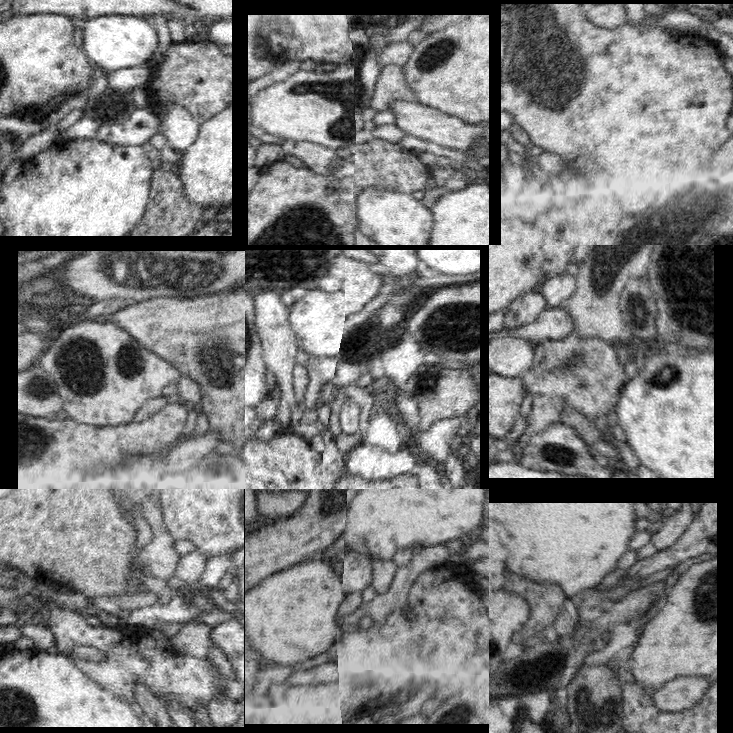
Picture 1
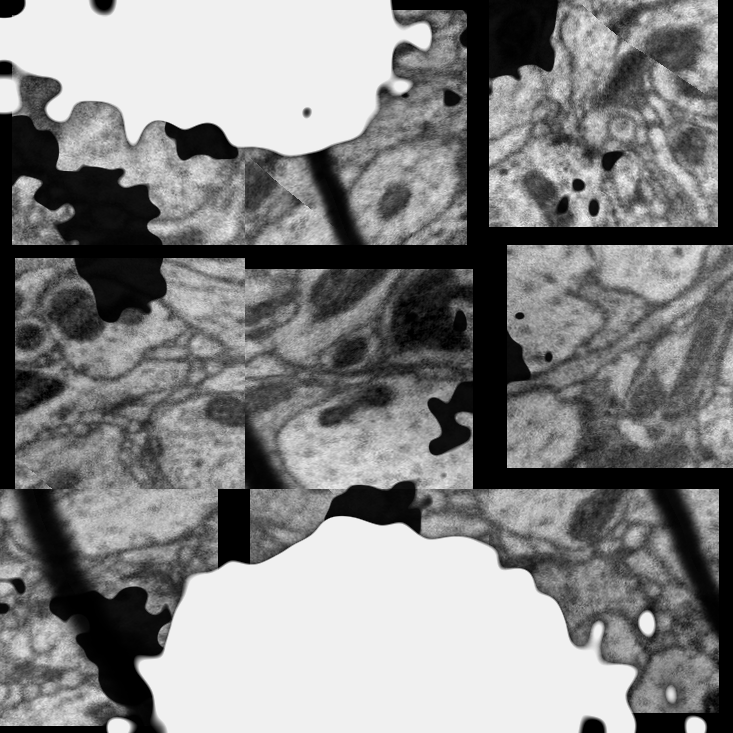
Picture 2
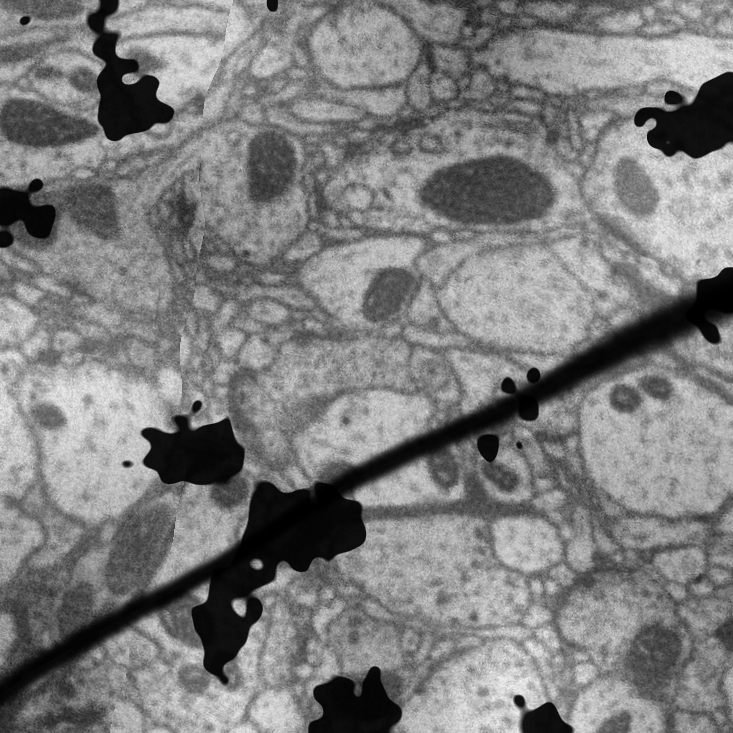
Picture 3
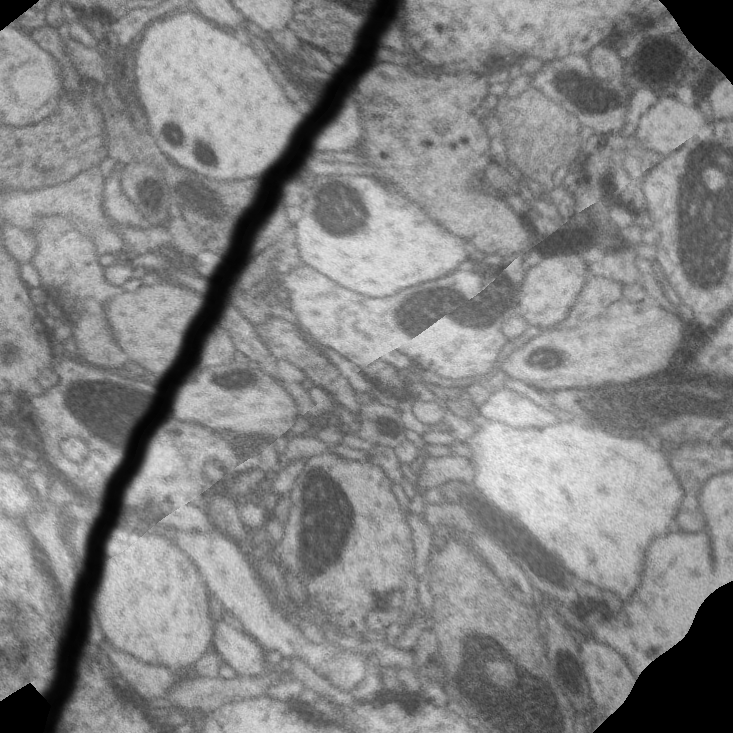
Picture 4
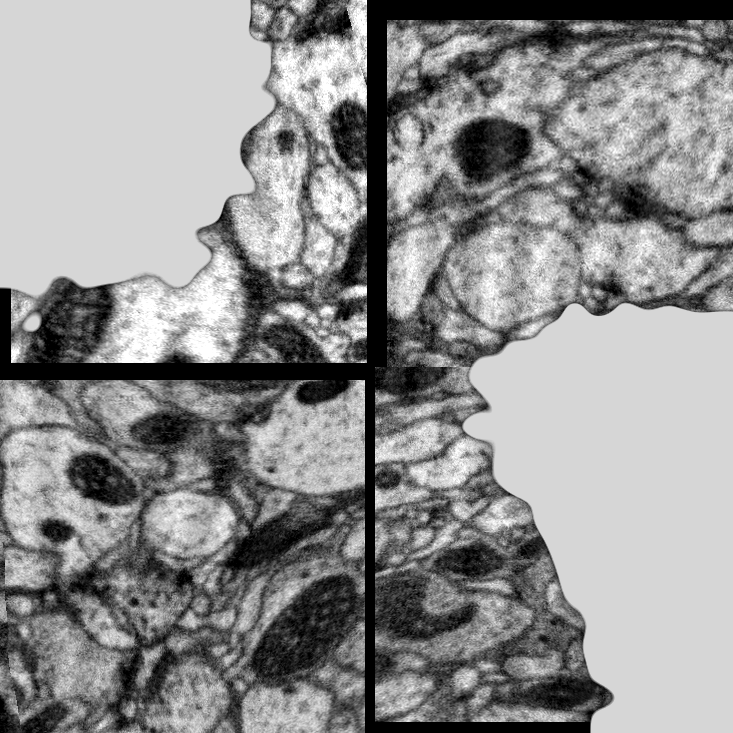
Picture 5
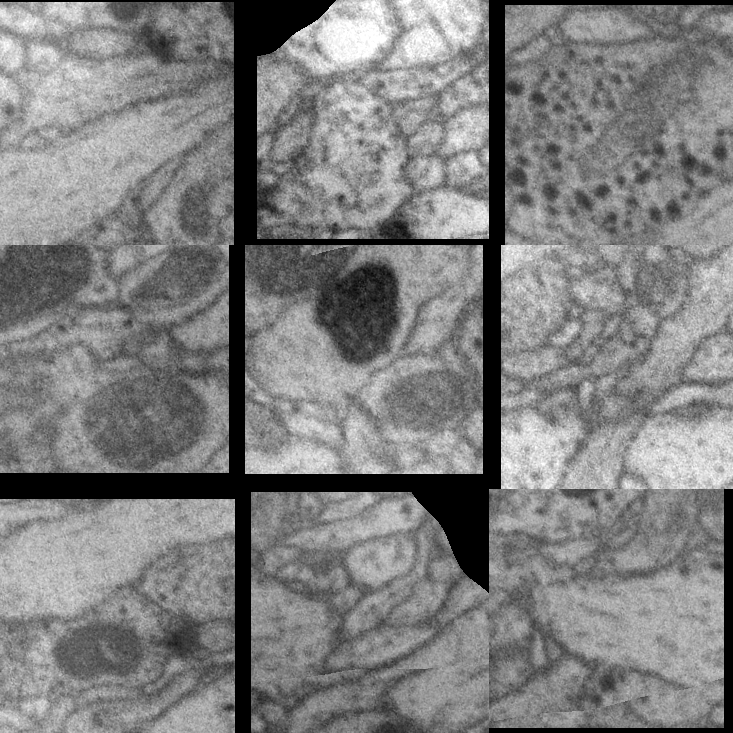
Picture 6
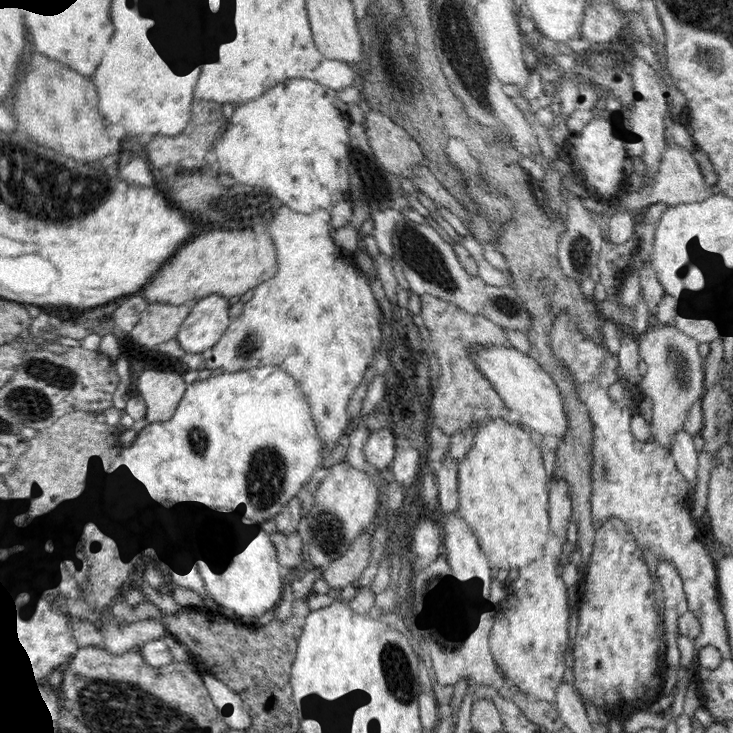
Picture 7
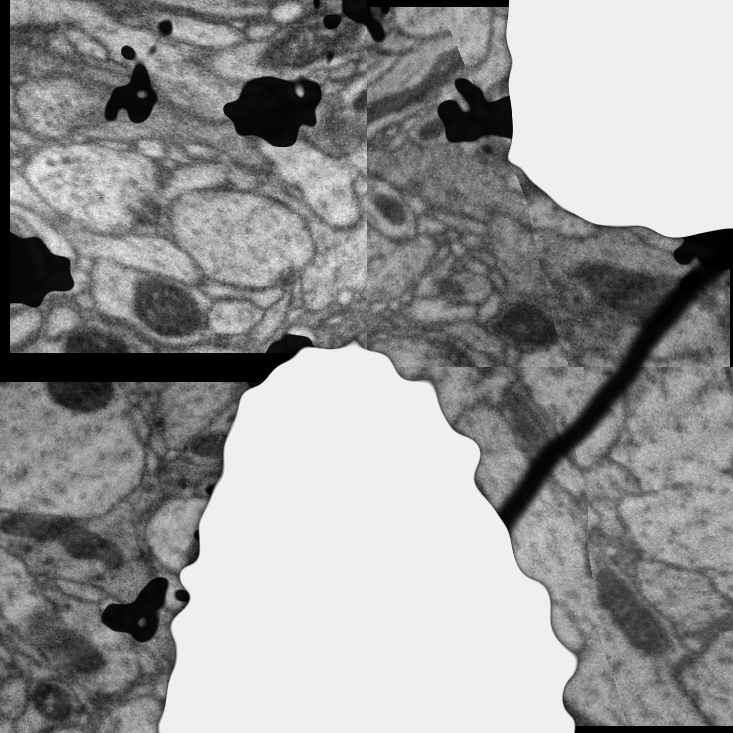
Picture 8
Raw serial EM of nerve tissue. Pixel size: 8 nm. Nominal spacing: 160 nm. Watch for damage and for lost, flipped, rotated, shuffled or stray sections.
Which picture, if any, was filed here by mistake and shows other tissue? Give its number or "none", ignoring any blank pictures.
6

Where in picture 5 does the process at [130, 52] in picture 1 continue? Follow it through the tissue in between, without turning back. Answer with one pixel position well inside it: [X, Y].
[191, 524]

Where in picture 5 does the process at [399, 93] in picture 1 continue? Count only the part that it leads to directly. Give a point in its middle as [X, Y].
[456, 327]

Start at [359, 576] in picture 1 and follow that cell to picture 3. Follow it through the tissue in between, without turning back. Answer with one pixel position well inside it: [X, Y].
[385, 102]

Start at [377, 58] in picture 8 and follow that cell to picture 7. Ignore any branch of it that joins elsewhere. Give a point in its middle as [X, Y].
[651, 291]

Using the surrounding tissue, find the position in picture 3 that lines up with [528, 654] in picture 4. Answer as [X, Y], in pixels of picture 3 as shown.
[78, 261]

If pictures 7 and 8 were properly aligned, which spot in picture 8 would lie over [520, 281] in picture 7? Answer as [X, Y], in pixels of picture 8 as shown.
[424, 201]

